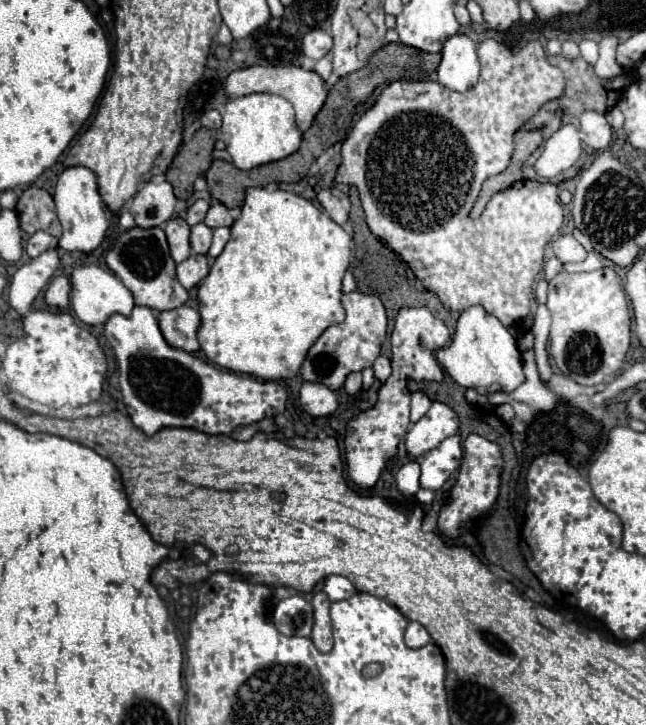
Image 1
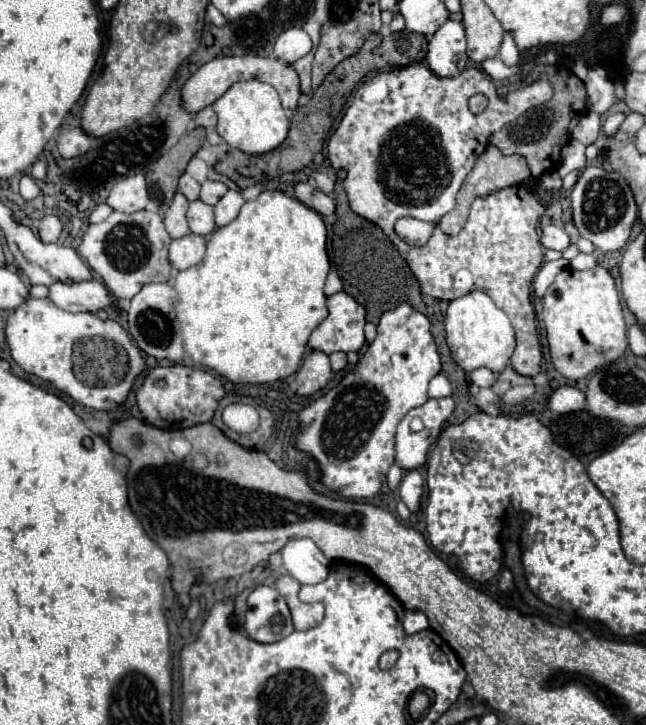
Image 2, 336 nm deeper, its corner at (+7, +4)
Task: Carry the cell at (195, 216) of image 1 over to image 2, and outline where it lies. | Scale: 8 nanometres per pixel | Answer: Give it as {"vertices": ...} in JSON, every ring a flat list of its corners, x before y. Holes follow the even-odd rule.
{"vertices":[[182,174,180,176,180,190,182,194,186,194,186,198,192,202,192,200,198,200,198,192,200,192,200,184,190,176,190,174]]}

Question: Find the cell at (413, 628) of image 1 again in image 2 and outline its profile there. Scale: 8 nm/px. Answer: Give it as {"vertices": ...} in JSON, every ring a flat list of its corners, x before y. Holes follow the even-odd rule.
{"vertices":[[408,610,402,624,404,624,406,634,414,634,414,632,420,632,420,630,428,628,428,618,420,610]]}

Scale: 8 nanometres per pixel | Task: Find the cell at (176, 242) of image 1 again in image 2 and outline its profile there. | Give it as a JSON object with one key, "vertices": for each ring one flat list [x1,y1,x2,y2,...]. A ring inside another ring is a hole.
{"vertices":[[176,192,170,208,166,210,164,216,164,226,170,234,170,238,182,238,182,234,188,234,188,220,186,220,186,210,188,210,188,200,182,192]]}

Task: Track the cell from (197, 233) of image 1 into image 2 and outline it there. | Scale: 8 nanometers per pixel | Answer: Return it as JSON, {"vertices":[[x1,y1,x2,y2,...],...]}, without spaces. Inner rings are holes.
{"vertices":[[202,200,190,202,190,208,188,208,188,224,190,224,190,230,194,234,208,236,216,228,214,208,210,204,202,202]]}

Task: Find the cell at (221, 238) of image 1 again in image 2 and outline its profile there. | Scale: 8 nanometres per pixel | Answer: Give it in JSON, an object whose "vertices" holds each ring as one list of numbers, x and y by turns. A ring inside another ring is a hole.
{"vertices":[[228,190,228,192,218,200,218,204,214,206,214,212,216,212,216,224,218,224,218,226,230,224,230,222,238,216,242,204,244,204,242,194,240,194,238,190]]}

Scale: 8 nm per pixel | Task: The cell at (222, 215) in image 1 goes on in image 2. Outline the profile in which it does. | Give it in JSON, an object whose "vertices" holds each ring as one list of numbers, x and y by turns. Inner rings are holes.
{"vertices":[[204,180,202,182,202,190,200,190,200,200,204,200,206,204,214,206,226,192,228,192,226,184,214,182,214,180]]}

